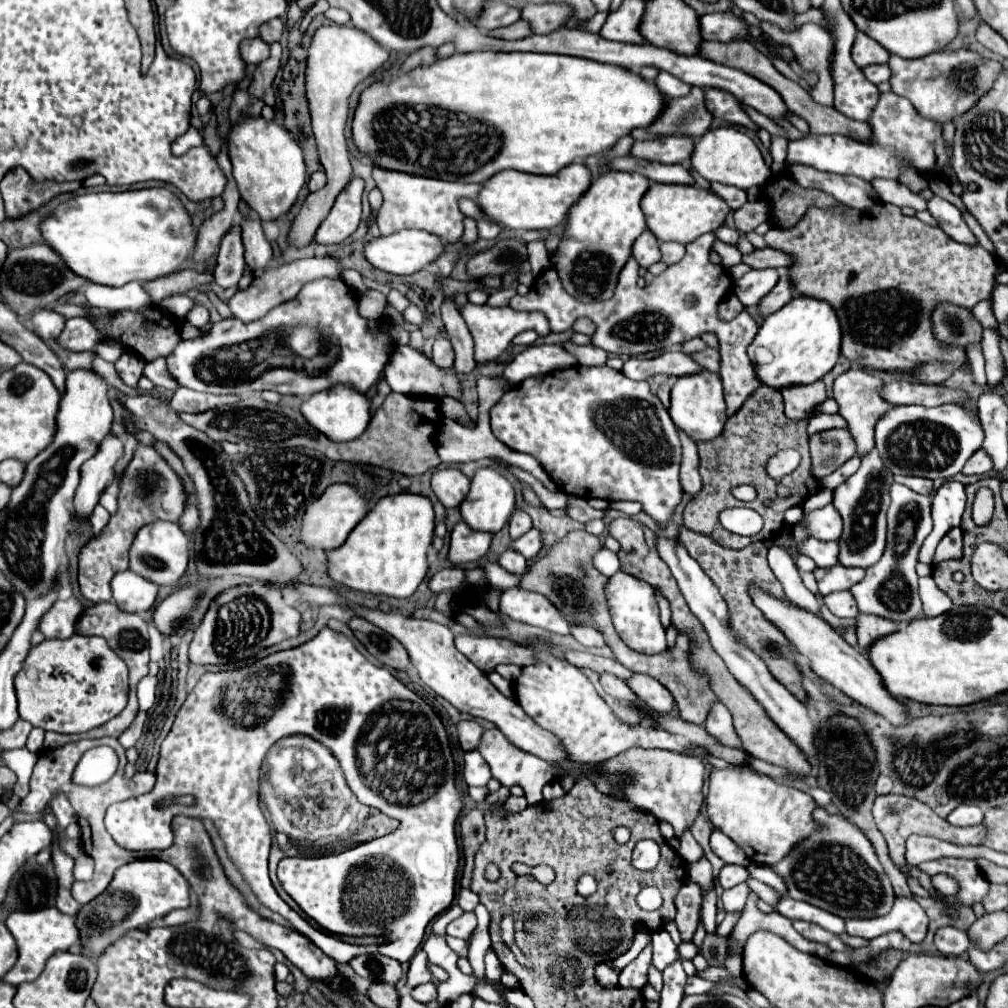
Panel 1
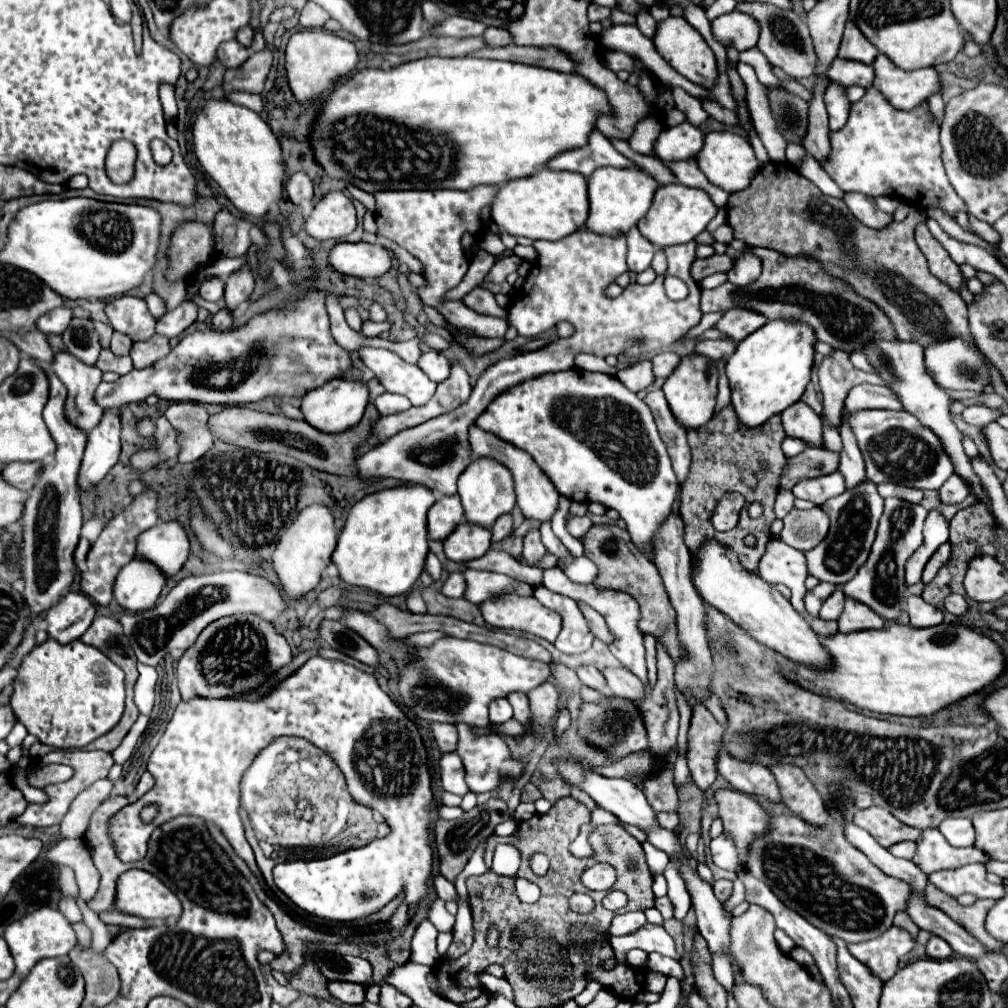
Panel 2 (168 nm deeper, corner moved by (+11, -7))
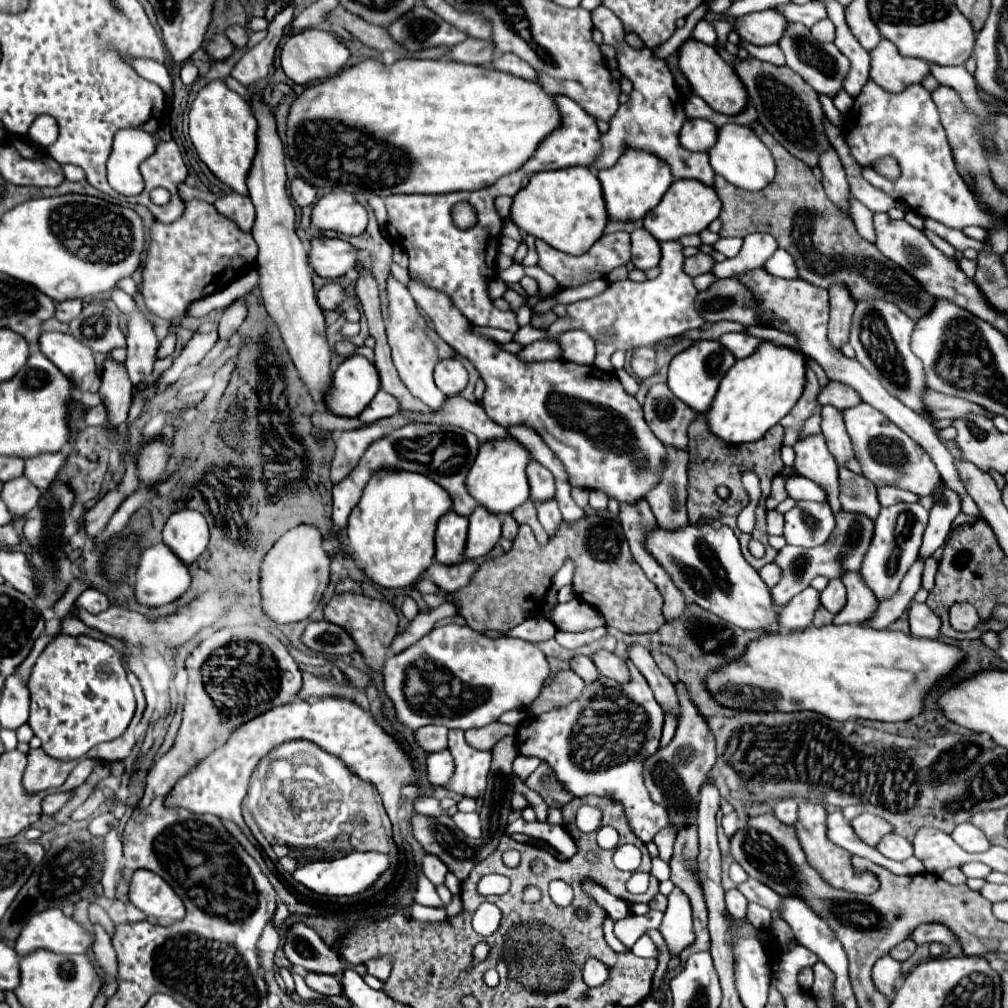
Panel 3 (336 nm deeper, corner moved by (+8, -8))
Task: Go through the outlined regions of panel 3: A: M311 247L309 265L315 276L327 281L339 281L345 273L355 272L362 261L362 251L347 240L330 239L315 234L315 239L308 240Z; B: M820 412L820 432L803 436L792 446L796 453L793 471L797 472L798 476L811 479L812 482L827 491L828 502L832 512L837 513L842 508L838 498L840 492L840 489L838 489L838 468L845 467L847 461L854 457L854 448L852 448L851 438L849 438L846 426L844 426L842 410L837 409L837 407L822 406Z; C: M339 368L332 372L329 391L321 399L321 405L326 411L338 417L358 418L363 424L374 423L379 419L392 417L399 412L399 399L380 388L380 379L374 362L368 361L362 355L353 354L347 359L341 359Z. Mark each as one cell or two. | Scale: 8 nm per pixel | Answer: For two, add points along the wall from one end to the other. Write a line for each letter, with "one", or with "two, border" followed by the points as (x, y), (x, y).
A: one
B: two, border (821, 431), (826, 447), (833, 455), (838, 467)
C: two, border (380, 388), (359, 413), (358, 417)

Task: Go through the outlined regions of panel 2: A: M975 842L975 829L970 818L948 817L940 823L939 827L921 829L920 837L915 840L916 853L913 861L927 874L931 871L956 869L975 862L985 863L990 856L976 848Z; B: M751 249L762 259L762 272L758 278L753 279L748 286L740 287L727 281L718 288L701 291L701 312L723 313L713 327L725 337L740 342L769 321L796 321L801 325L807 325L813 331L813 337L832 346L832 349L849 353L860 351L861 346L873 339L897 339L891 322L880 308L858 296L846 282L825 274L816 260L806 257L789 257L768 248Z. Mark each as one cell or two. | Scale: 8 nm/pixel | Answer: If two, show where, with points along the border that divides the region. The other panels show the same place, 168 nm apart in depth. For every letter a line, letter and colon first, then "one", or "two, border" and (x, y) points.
A: two, border (939, 827), (939, 831), (951, 845), (974, 847)
B: two, border (723, 313), (733, 308), (747, 308), (769, 320)

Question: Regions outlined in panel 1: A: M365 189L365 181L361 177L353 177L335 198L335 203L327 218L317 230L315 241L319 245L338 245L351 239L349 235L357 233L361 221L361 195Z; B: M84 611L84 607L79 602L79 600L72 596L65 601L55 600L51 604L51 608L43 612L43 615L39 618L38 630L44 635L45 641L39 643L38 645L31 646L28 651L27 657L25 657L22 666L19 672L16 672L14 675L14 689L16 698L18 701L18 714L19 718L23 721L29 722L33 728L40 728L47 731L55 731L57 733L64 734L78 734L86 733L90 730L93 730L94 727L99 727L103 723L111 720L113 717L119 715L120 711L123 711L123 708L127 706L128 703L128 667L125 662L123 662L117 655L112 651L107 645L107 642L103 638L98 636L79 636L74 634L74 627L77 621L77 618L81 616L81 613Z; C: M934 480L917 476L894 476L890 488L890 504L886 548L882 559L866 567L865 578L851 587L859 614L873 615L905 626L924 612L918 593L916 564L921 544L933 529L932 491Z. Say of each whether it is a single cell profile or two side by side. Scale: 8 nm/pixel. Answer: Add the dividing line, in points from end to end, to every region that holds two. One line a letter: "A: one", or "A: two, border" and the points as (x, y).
A: one
B: two, border (73, 634), (66, 638), (45, 639)
C: two, border (894, 482), (902, 483), (920, 494), (931, 496)

